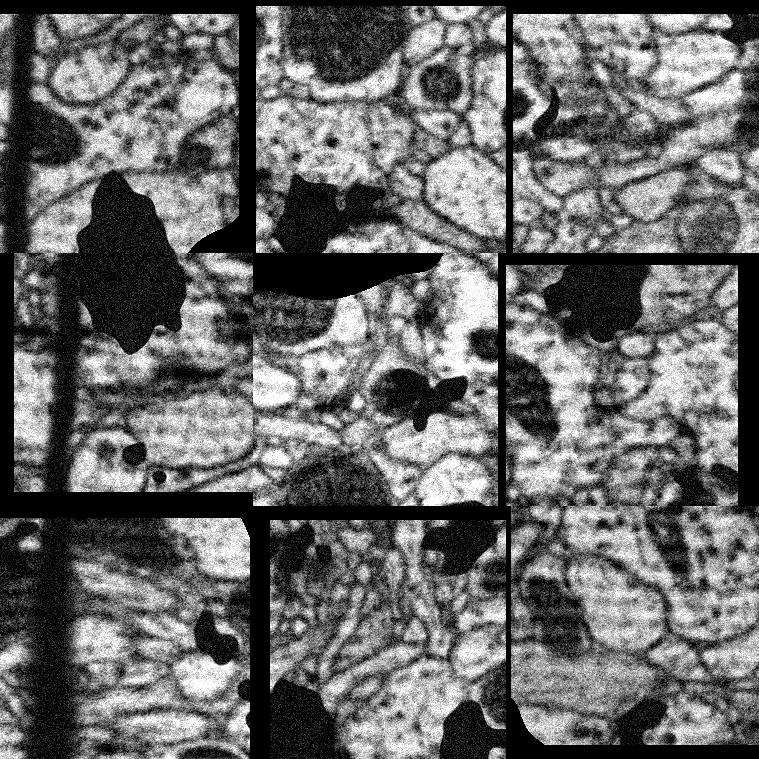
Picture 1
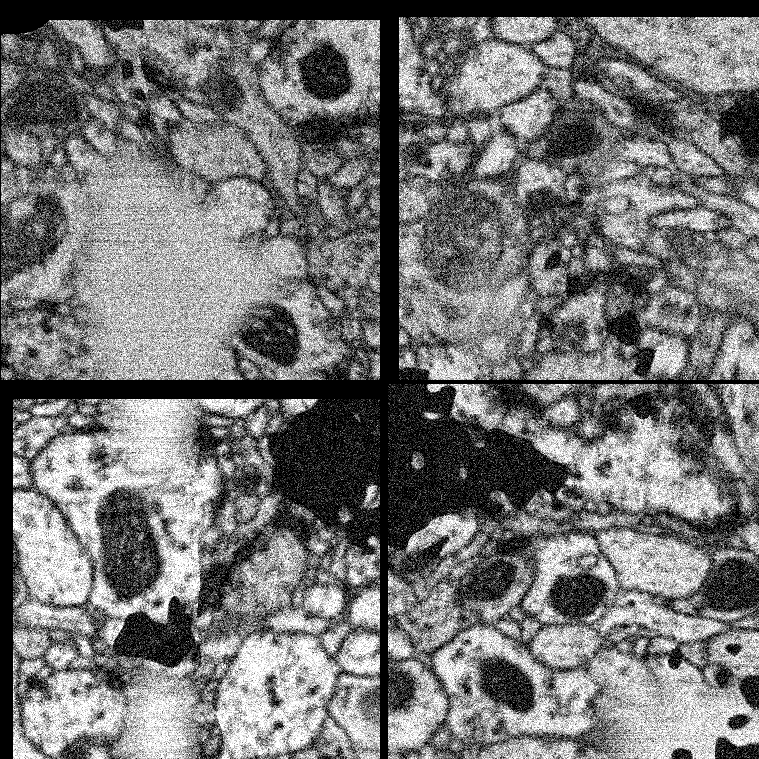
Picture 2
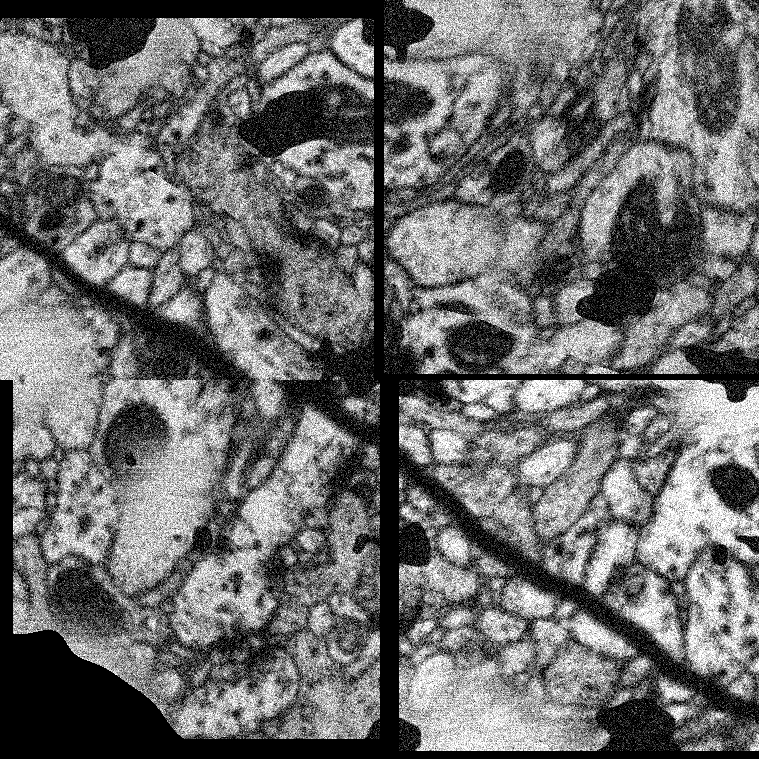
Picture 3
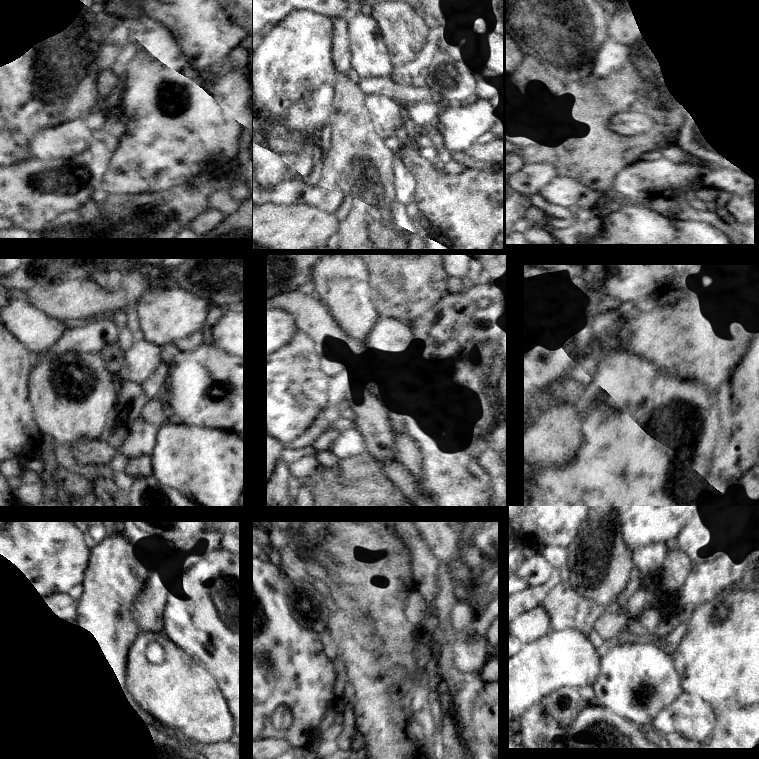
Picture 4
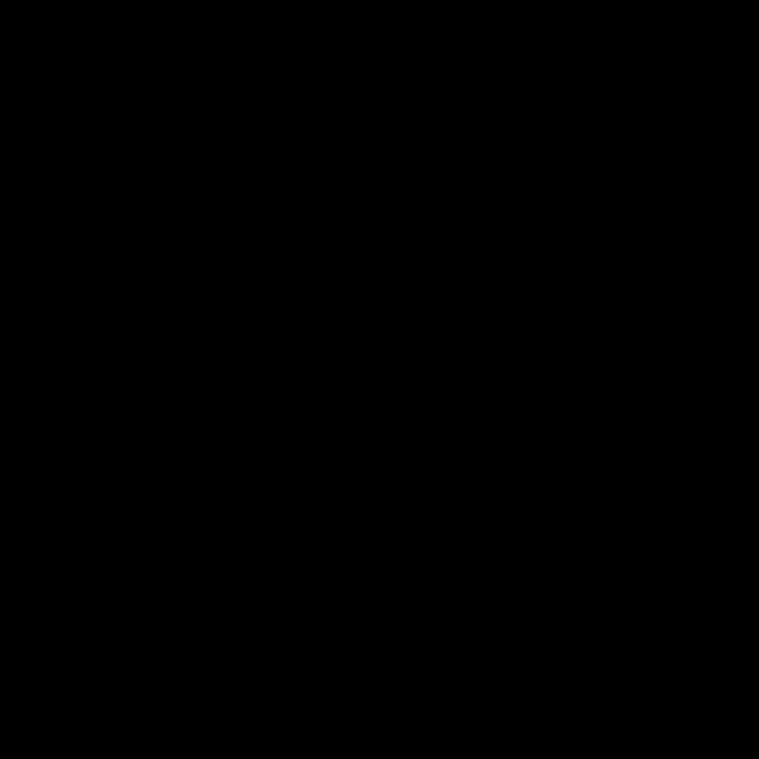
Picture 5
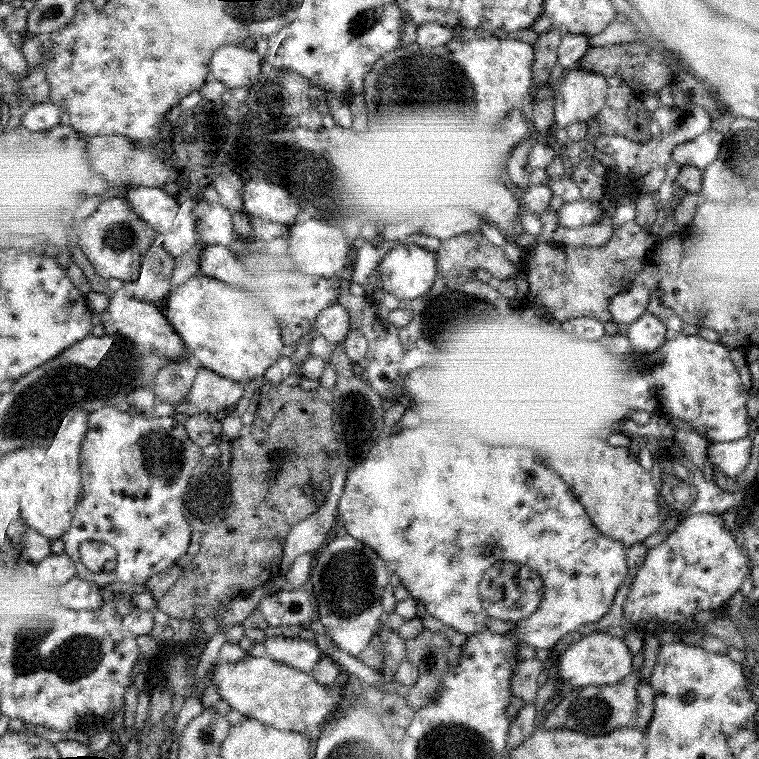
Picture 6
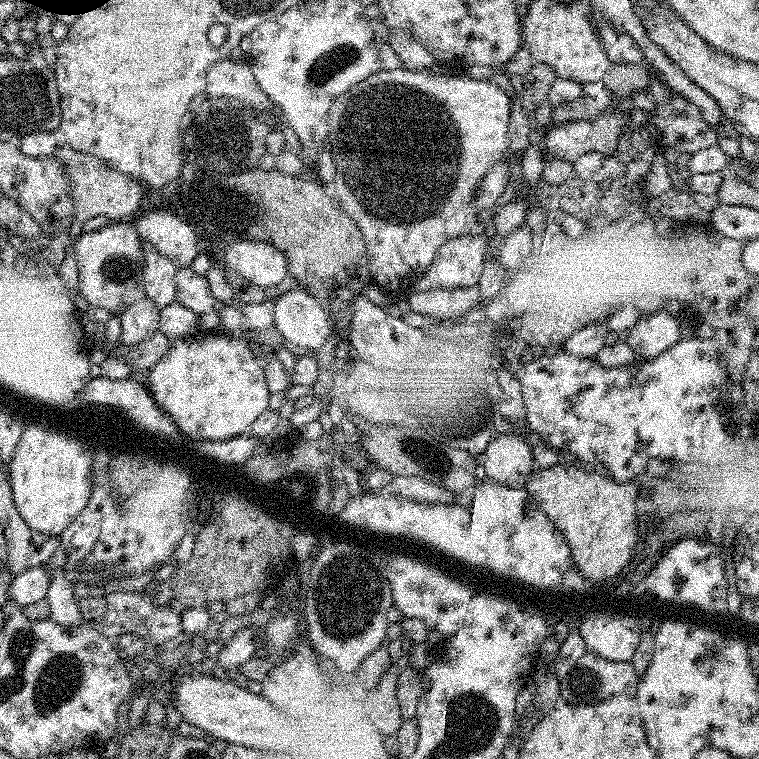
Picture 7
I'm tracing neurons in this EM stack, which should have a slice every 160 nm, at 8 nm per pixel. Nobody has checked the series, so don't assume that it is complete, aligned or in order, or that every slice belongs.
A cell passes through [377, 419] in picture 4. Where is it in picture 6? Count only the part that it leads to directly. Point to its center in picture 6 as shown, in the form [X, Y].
[333, 322]

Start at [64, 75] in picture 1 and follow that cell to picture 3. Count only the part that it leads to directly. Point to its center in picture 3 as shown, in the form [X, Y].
[71, 413]

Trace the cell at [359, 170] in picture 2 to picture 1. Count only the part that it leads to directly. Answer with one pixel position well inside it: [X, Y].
[585, 204]

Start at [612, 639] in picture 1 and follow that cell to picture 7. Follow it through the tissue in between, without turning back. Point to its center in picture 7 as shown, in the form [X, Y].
[52, 469]

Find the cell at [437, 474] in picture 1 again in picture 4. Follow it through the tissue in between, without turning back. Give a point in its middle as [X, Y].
[166, 315]

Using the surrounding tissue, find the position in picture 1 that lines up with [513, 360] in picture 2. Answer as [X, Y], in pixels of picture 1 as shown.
[19, 290]

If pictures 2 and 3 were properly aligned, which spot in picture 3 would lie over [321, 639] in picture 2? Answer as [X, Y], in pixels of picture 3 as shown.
[170, 251]

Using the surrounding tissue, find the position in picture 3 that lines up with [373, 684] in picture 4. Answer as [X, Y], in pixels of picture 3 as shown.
[222, 150]

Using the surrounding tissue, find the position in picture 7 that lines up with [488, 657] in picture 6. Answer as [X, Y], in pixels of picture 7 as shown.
[498, 625]

